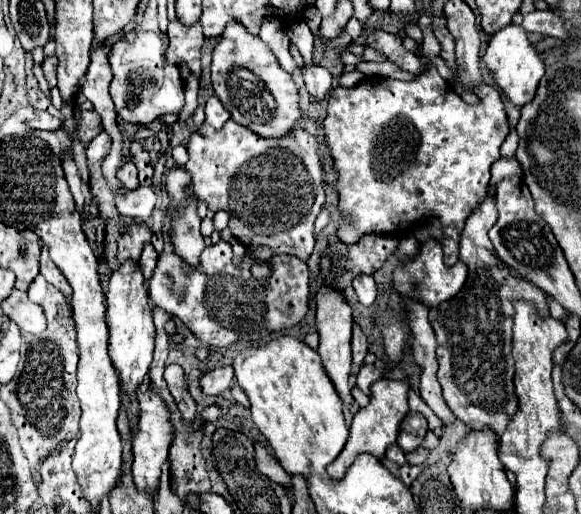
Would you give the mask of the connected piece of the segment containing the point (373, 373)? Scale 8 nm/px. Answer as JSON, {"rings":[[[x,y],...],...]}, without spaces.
{"rings":[[[363,365],[359,373],[357,373],[355,383],[357,383],[357,387],[359,387],[365,395],[369,395],[371,383],[377,381],[377,379],[381,379],[381,377],[383,377],[383,371],[381,371],[381,369],[377,369],[377,367],[373,367],[373,365]]]}

